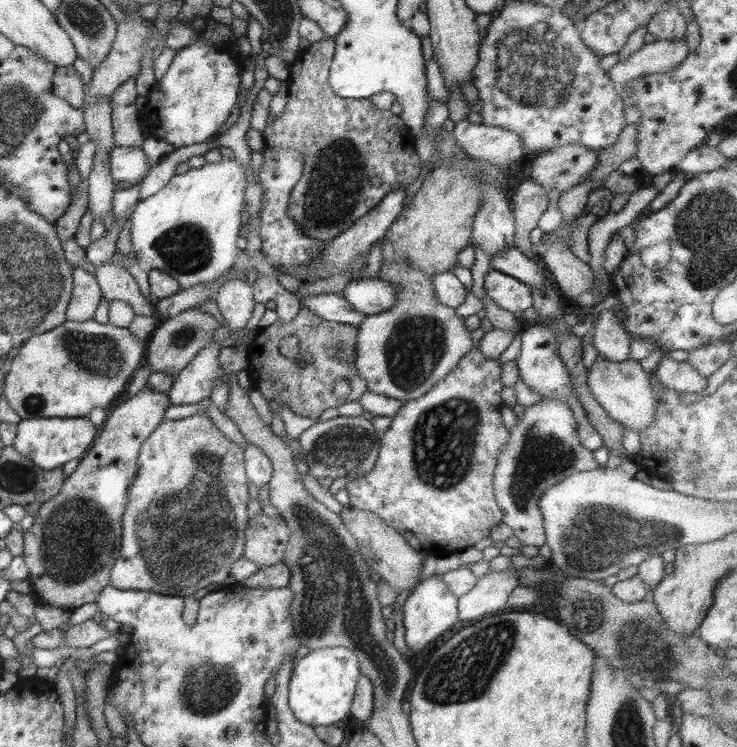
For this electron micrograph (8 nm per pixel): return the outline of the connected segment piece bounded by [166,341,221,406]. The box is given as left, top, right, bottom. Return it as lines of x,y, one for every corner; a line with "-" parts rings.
209,341
195,357
183,367
176,376
172,386
168,389
169,404
195,404
203,398
209,397
217,384
221,369
217,363
219,342

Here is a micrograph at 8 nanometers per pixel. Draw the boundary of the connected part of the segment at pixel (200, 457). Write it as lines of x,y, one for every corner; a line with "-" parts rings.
195,413
189,417
177,420
162,419
155,430
141,443
137,460
135,478
129,485
127,502
122,516
121,551
109,571
110,586
116,590
146,591
160,596
171,596
184,599
192,596
198,590
206,588
211,583
222,583
229,577
231,564
242,556
245,542
244,530
247,528
247,501
250,498
247,492
247,477
243,462
243,449
230,441
213,424
210,418
203,413

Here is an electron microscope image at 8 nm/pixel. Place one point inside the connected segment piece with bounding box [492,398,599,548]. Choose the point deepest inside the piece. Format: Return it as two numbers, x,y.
542,448

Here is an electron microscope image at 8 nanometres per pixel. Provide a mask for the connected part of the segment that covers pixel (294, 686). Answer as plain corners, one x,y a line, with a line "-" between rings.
339,646
311,650
289,674
288,707
292,716
301,725
311,728
348,720
359,675
358,661
349,650

